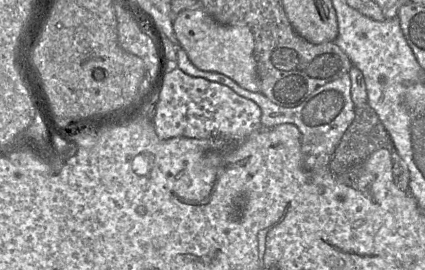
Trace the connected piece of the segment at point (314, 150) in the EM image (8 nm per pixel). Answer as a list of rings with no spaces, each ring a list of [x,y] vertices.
[[[179,48],[177,52],[177,67],[192,77],[200,77],[231,88],[238,95],[255,102],[262,111],[261,123],[263,128],[274,128],[281,124],[293,124],[301,133],[301,152],[305,168],[329,168],[333,152],[344,132],[355,118],[355,105],[351,97],[351,78],[349,72],[317,88],[304,102],[295,107],[283,107],[273,103],[261,92],[251,92],[226,75],[198,69],[189,59],[187,53]]]

